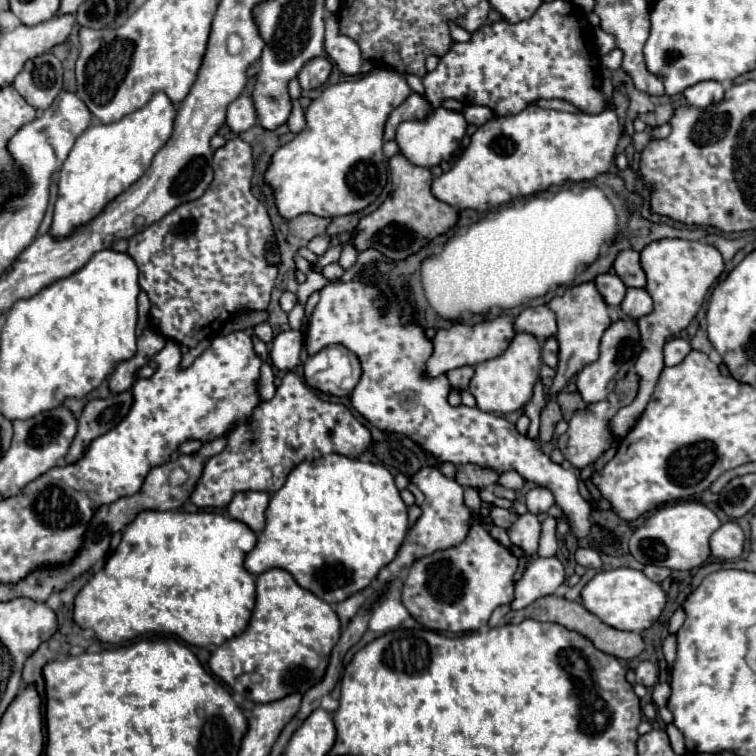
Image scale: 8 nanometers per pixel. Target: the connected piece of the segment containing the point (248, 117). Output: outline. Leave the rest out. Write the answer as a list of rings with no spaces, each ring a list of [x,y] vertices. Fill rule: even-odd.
[[[243,93],[227,107],[227,125],[231,127],[231,131],[243,133],[251,129],[255,123],[257,123],[257,111],[253,99]]]

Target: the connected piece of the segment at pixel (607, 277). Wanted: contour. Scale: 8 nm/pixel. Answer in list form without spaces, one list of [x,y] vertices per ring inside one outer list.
[[[615,273],[597,275],[595,287],[597,287],[597,291],[603,295],[603,299],[605,299],[605,303],[607,303],[609,307],[617,307],[617,305],[623,301],[623,295],[625,295],[625,291],[627,291],[627,287],[623,285],[623,281],[621,281]]]

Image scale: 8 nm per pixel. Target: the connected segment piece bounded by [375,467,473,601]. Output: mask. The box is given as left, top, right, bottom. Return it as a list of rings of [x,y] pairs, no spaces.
[[[423,467],[419,471],[419,475],[415,475],[415,479],[411,479],[421,493],[425,495],[425,501],[421,505],[421,517],[415,521],[415,525],[409,529],[403,547],[399,549],[399,555],[385,565],[379,575],[377,575],[377,583],[379,587],[375,589],[375,595],[379,597],[379,601],[383,601],[391,587],[397,583],[401,571],[409,565],[413,565],[417,559],[427,557],[439,549],[449,549],[449,547],[457,547],[459,543],[463,543],[463,539],[467,537],[469,529],[471,529],[471,519],[473,519],[473,511],[465,505],[463,501],[463,487],[455,481],[445,477],[439,469],[431,469],[431,467]]]

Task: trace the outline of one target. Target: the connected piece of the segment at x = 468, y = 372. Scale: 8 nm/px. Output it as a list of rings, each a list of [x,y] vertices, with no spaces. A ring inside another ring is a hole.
[[[459,367],[455,371],[447,373],[447,379],[451,381],[451,387],[457,391],[465,391],[469,385],[469,379],[473,375],[473,367]]]

